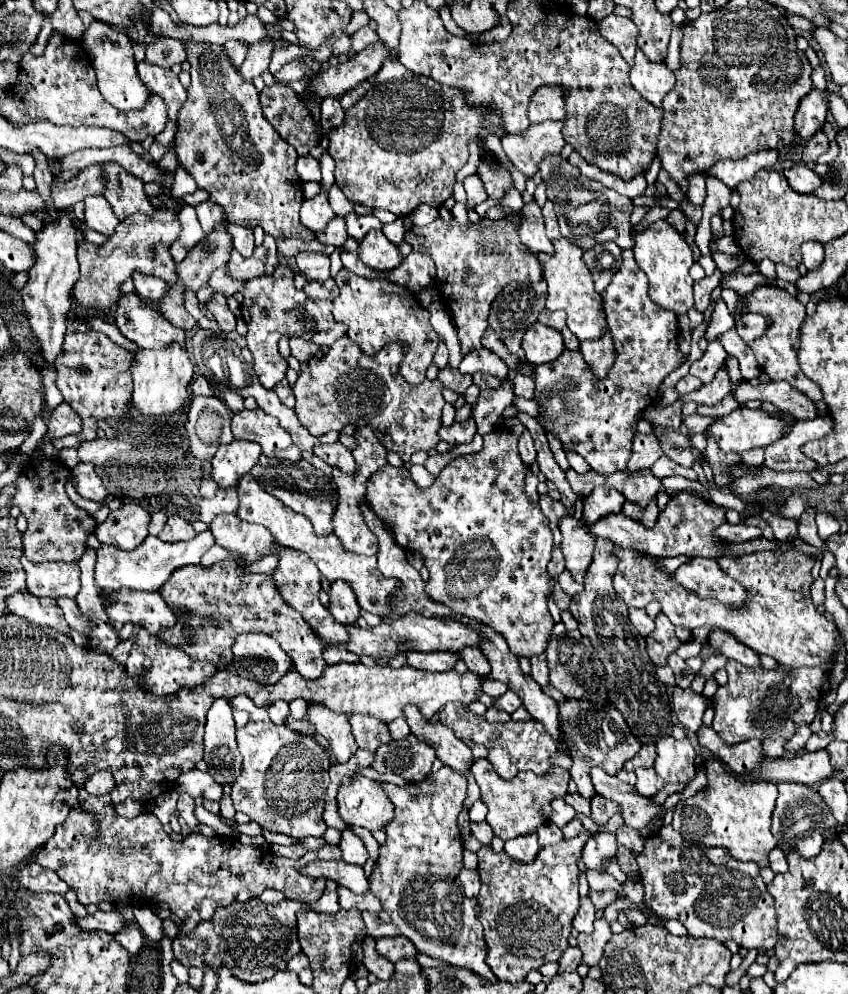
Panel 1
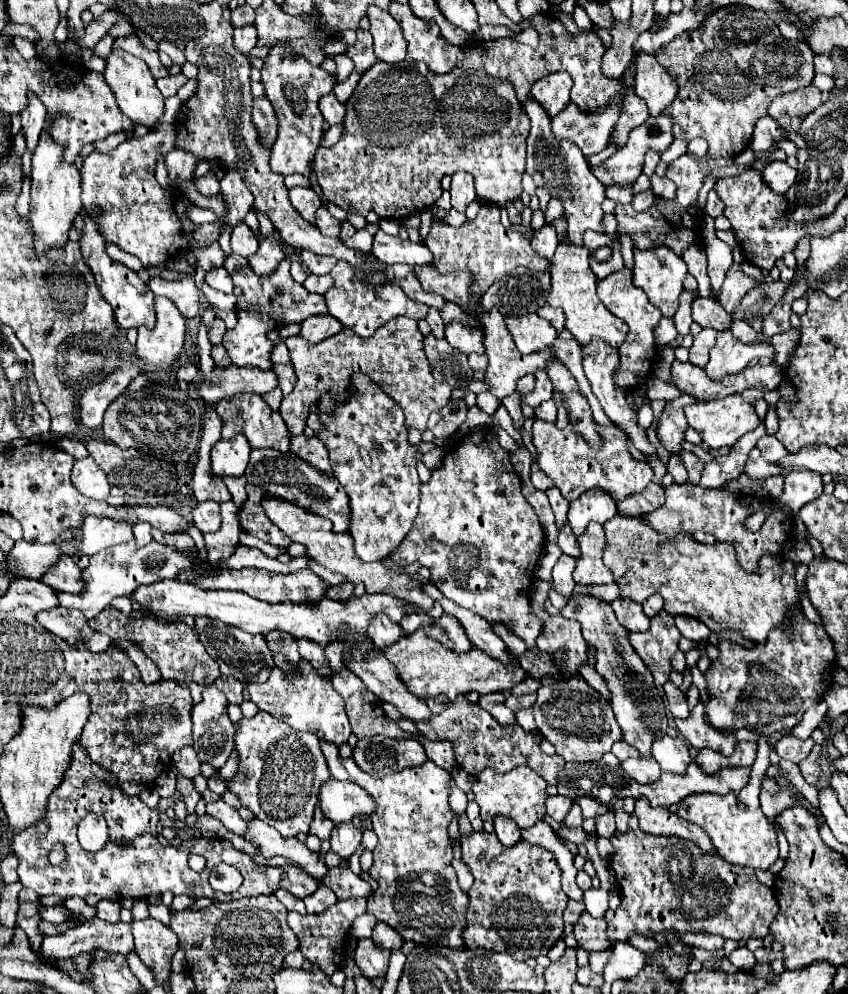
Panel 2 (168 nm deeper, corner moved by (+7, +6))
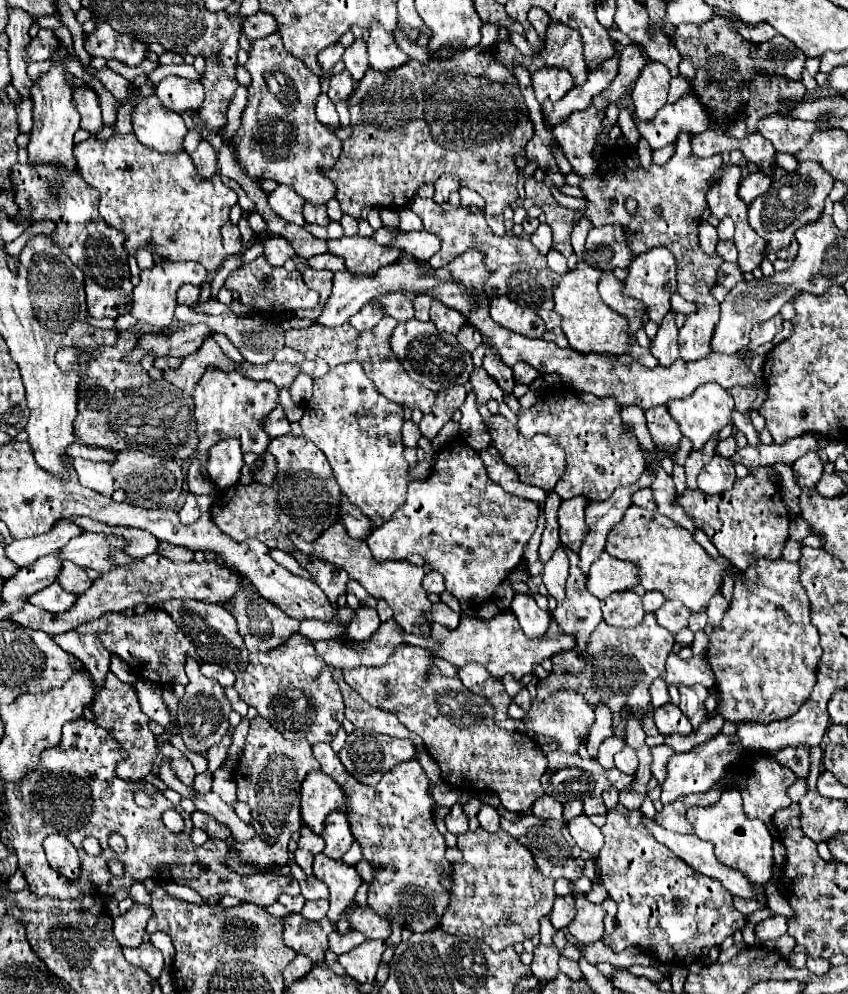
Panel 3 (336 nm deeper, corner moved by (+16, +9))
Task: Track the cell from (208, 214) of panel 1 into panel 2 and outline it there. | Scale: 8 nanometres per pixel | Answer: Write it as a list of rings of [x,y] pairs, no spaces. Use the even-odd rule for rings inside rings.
[[[209,171],[205,177],[201,177],[201,179],[197,179],[195,181],[195,187],[197,187],[197,191],[201,193],[201,195],[207,195],[207,197],[211,197],[211,195],[219,195],[219,179],[215,177],[215,173],[213,171]]]

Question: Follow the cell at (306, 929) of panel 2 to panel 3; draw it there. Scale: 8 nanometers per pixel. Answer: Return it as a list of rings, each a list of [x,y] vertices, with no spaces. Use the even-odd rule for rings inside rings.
[[[302,914],[284,916],[284,942],[298,954],[308,956],[314,964],[324,962],[328,950],[328,934],[336,930],[336,924],[322,918],[320,922],[308,922]]]

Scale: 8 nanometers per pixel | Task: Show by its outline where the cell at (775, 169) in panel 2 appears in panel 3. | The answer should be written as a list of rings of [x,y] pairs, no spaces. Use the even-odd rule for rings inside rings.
[[[752,172],[740,182],[740,198],[750,204],[756,196],[764,194],[772,184],[772,178],[766,176],[764,172]]]

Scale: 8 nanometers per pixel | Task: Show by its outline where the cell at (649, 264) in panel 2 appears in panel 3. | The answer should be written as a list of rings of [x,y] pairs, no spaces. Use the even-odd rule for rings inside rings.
[[[652,248],[644,254],[634,256],[634,260],[628,266],[628,276],[624,280],[624,294],[642,300],[652,322],[656,324],[662,322],[662,318],[670,310],[670,296],[674,292],[676,292],[676,260],[666,248]]]

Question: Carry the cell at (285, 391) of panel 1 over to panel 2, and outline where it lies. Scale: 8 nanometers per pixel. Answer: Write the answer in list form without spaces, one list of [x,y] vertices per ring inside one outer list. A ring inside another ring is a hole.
[[[291,363],[287,365],[273,365],[273,371],[279,375],[279,387],[283,391],[283,395],[289,395],[289,391],[295,387],[295,369]]]

